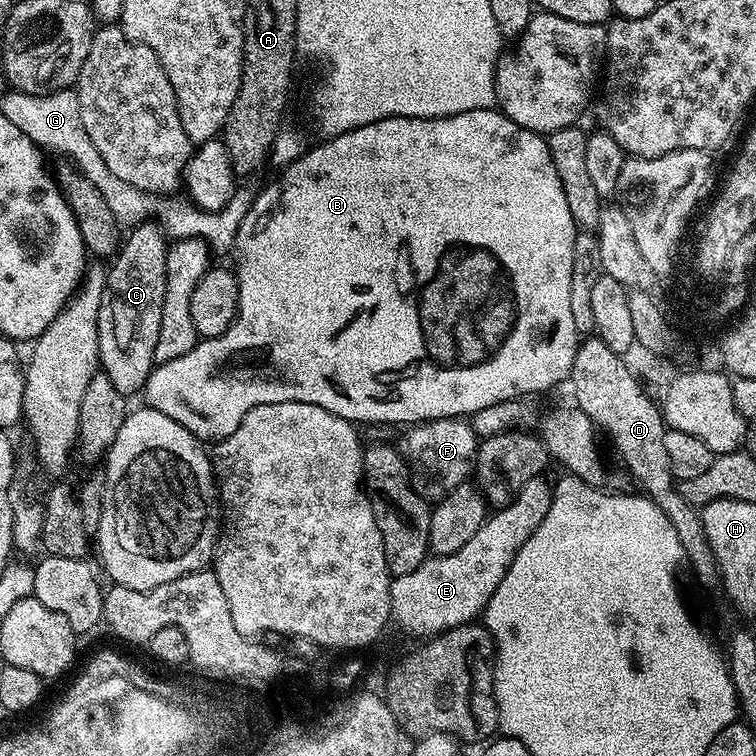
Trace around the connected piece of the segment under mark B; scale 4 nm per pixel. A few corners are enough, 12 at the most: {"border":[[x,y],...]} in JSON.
{"border":[[505,112],[321,139],[156,364],[423,424],[569,379],[577,226]]}

